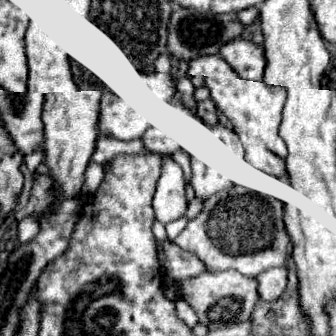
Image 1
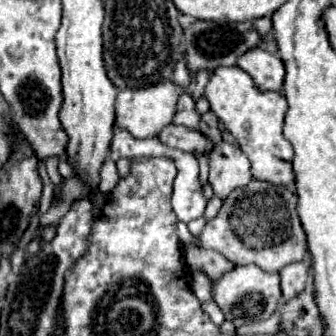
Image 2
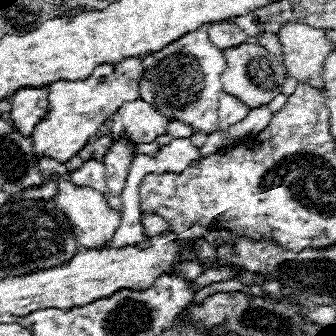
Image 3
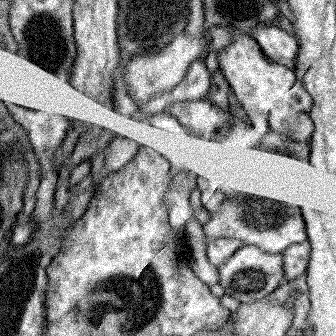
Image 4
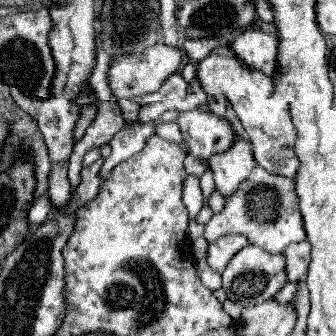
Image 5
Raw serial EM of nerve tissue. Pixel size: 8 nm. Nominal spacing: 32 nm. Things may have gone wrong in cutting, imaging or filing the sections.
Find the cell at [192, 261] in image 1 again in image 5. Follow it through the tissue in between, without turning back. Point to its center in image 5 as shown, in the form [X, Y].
[219, 254]

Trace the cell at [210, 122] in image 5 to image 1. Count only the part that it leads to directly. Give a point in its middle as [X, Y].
[158, 138]

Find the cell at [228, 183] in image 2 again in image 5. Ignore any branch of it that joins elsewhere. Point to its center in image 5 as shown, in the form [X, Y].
[229, 169]

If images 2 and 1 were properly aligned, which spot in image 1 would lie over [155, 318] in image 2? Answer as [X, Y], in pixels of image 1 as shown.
[130, 317]

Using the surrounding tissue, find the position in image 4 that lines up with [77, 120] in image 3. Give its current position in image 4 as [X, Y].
[251, 82]

